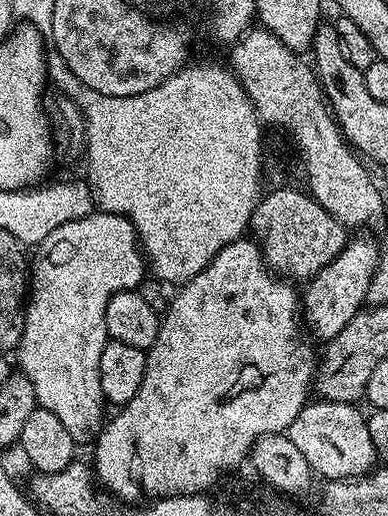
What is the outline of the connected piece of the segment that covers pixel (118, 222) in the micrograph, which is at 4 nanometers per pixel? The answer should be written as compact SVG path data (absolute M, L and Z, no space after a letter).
M95 211L87 215L86 218L75 219L72 222L64 223L63 226L57 227L46 239L37 246L38 258L33 258L32 268L28 273L28 301L29 304L24 309L24 327L22 328L22 338L16 350L18 356L17 368L28 379L32 379L32 387L36 391L36 399L41 408L52 411L52 415L56 415L56 419L60 419L64 423L64 428L68 431L68 435L72 435L75 446L89 446L91 442L97 438L102 431L104 424L104 416L102 412L108 409L106 396L102 393L100 387L100 355L104 355L104 347L108 340L106 335L106 304L108 299L112 299L114 293L123 291L137 290L143 278L148 273L148 262L143 254L141 244L138 240L138 232L134 230L133 223L126 217L121 217L115 213L104 213Z

